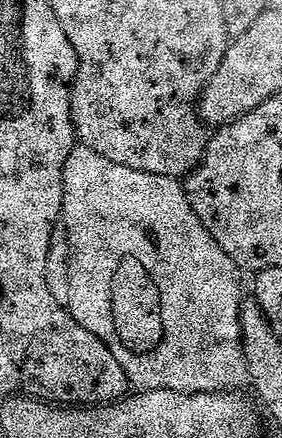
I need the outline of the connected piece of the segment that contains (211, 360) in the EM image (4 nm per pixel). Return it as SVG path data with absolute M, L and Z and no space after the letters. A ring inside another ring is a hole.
M78 144L78 145L77 145L77 146L76 146L76 147L75 147L75 148L73 148L73 150L72 150L72 151L71 151L71 155L70 155L70 156L69 156L69 158L68 158L68 159L67 159L67 163L66 163L66 164L65 164L65 170L64 170L64 171L63 171L63 207L62 207L62 208L61 208L61 215L62 215L62 218L63 218L63 233L64 233L64 229L65 229L65 233L66 233L66 235L67 235L67 236L69 236L69 301L68 301L68 300L67 300L67 308L68 308L68 311L69 311L69 314L71 314L71 315L72 315L72 316L73 316L73 318L74 318L74 319L75 319L75 323L79 323L79 327L83 327L83 328L84 328L84 329L86 329L86 330L87 330L87 331L91 331L91 335L95 335L95 336L96 336L96 337L98 337L98 338L99 338L99 340L100 340L100 341L102 341L102 342L103 342L103 343L104 343L104 344L105 344L105 345L106 345L106 347L108 347L108 349L109 349L109 350L110 350L110 351L111 351L111 355L115 355L115 359L119 359L119 367L123 367L123 371L124 371L124 372L125 372L125 374L126 374L126 375L127 375L127 379L128 379L128 380L129 380L129 383L130 383L130 386L132 386L132 388L133 388L133 389L134 389L134 390L137 390L137 391L167 391L167 390L168 390L168 389L170 389L170 390L171 390L171 391L179 391L179 392L180 392L180 393L227 393L227 392L230 392L230 391L237 391L237 390L240 390L240 388L239 388L239 387L240 387L240 385L241 385L241 384L242 384L242 385L243 385L243 386L244 386L244 385L245 385L245 384L246 384L246 381L247 381L247 374L246 374L246 371L245 371L245 356L244 356L244 355L243 355L243 343L242 343L242 342L241 342L241 307L242 307L242 304L243 304L243 296L242 296L242 297L241 297L241 277L242 277L242 274L241 274L241 273L240 273L240 272L239 272L239 270L238 270L238 267L237 267L237 264L235 264L235 263L234 263L234 262L233 262L233 260L232 260L232 259L231 259L231 255L227 255L227 251L223 251L223 247L219 247L219 243L215 243L215 239L214 239L214 238L213 238L213 236L212 236L212 235L211 235L211 231L207 231L207 227L203 227L203 223L202 223L202 222L201 222L201 220L200 220L200 219L199 219L199 215L195 215L195 211L194 211L194 210L193 210L193 208L192 208L192 207L191 207L191 203L190 203L190 202L189 202L189 197L188 197L188 196L187 196L187 195L186 195L186 193L185 193L185 186L184 186L184 184L182 184L182 182L181 182L181 181L180 181L180 180L178 180L178 178L176 178L176 177L168 177L168 176L167 176L167 175L151 175L151 174L150 174L150 173L144 173L144 172L143 172L143 171L135 171L135 170L134 170L134 169L132 169L132 168L131 168L131 167L123 167L123 166L122 166L122 165L120 165L120 164L119 164L119 163L111 163L111 159L103 159L103 155L99 155L99 154L98 154L98 153L97 153L97 152L96 152L96 151L94 151L94 150L93 150L93 149L89 149L89 148L88 148L88 147L87 147L87 146L85 146L85 145L83 145L83 144Z

